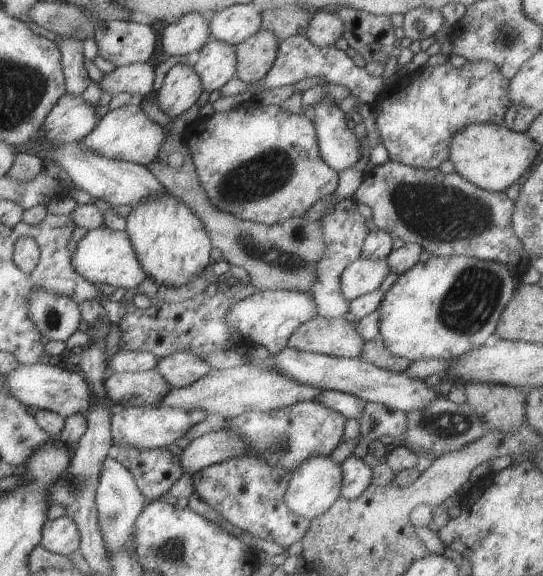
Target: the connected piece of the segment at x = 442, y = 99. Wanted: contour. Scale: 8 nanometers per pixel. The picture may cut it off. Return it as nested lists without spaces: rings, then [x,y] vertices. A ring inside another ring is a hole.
[[[468,61],[463,67],[455,68],[450,64],[440,63],[436,67],[422,68],[418,73],[409,73],[402,82],[387,85],[371,108],[376,113],[376,123],[382,135],[383,144],[388,149],[389,159],[422,169],[436,169],[443,161],[450,158],[450,139],[456,131],[472,123],[493,123],[503,125],[508,111],[510,98],[508,89],[510,80],[506,79],[496,63],[490,61]]]

